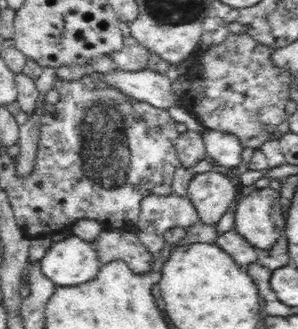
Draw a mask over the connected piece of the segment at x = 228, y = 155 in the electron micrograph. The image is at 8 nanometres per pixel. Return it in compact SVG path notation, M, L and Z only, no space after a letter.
M206 129L202 141L208 157L224 167L238 167L242 163L243 147L240 137L228 132Z

